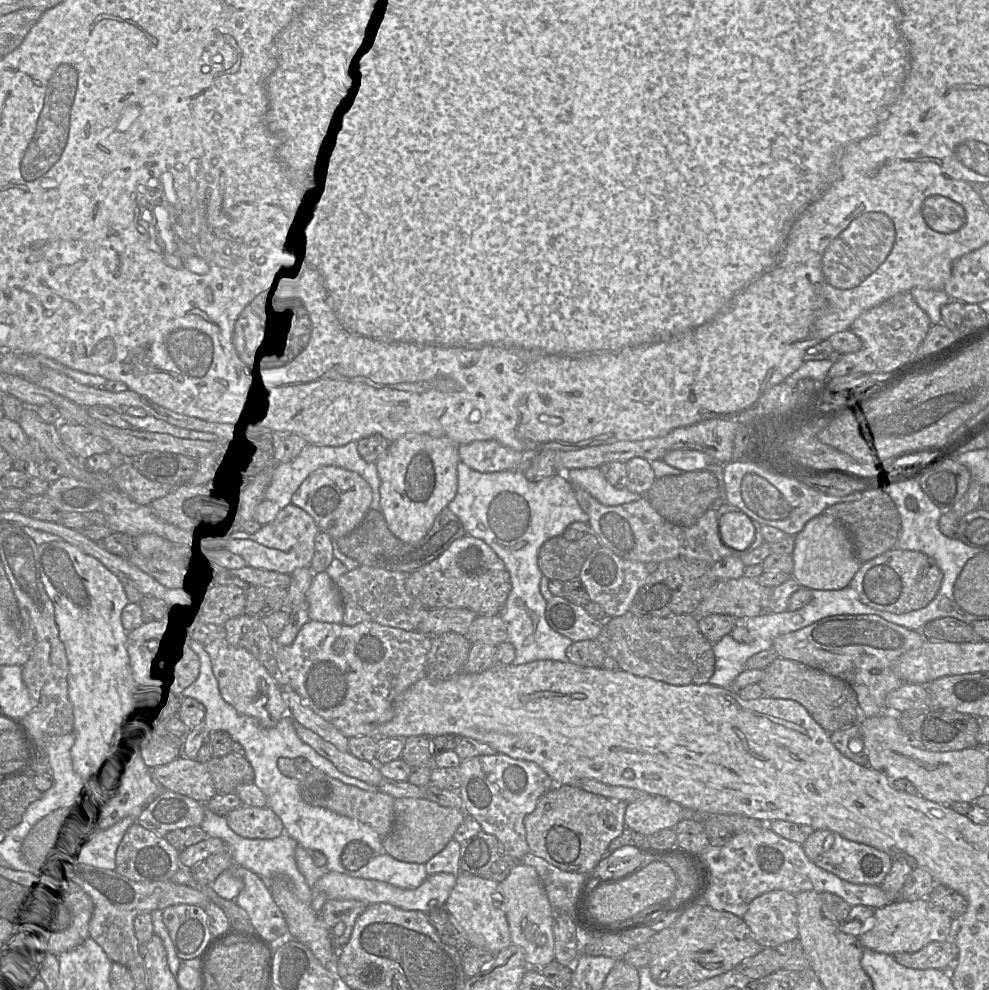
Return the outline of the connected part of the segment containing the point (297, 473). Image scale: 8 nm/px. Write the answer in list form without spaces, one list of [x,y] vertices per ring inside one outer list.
[[[350,442],[343,446],[320,446],[307,444],[300,454],[290,462],[278,463],[274,461],[274,477],[269,487],[267,498],[278,504],[283,509],[291,503],[293,494],[297,491],[302,482],[315,470],[324,466],[336,466],[358,473],[367,481],[372,489],[371,509],[381,511],[380,505],[380,478],[376,464],[365,461],[359,454],[357,442]]]

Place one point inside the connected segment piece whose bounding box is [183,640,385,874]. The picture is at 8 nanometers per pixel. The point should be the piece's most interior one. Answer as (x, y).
(315, 828)

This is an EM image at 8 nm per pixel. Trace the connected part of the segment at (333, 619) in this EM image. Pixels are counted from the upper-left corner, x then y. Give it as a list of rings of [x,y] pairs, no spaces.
[[[325,571],[314,573],[306,594],[311,620],[327,623],[342,623],[344,607],[335,581]]]

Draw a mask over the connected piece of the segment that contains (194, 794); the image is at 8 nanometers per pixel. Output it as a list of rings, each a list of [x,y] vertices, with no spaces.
[[[179,756],[165,766],[152,769],[154,779],[165,789],[206,804],[216,791],[207,766]]]

